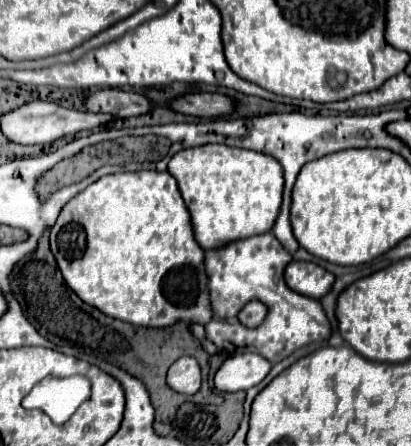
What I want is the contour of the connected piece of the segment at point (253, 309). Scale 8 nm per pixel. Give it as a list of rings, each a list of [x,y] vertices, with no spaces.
[[[250,301],[238,313],[238,319],[244,327],[258,327],[264,321],[264,317],[266,317],[266,305],[260,301]]]

